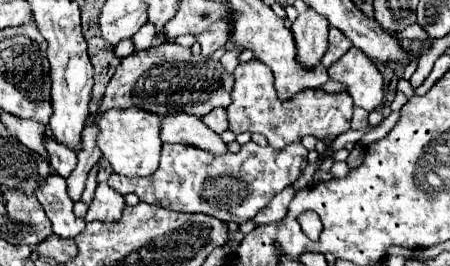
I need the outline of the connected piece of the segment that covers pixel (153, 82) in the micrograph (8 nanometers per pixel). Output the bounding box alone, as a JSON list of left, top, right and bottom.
[98,42,234,116]

